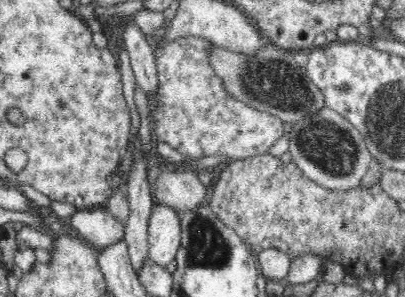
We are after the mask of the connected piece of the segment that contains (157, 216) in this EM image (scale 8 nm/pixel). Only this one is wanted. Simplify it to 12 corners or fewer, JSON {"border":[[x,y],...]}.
{"border":[[156,203],[149,259],[165,268],[181,238],[178,211]]}

